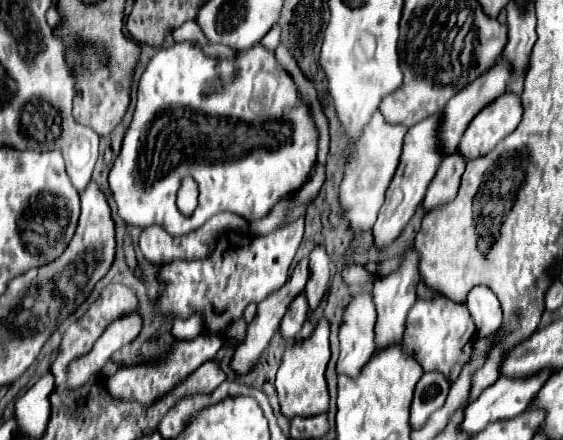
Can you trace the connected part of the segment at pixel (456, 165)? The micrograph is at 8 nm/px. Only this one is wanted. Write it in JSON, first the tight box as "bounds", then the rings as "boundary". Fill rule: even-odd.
{"bounds":[423,149,465,211],"boundary":[[[459,149],[451,155],[445,155],[445,159],[441,161],[437,175],[429,183],[429,189],[427,189],[427,195],[425,195],[423,205],[425,205],[427,211],[455,199],[463,171],[465,171],[465,159],[459,153]]]}

